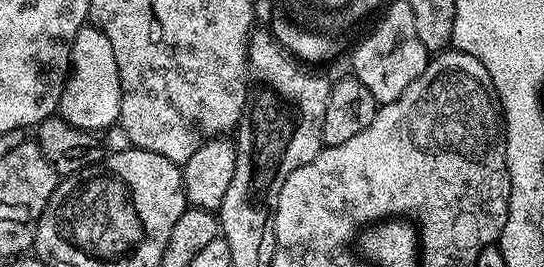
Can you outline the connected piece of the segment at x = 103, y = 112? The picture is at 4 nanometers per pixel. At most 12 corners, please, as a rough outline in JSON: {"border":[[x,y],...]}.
{"border":[[80,28],[58,116],[100,134],[122,86],[100,28]]}

